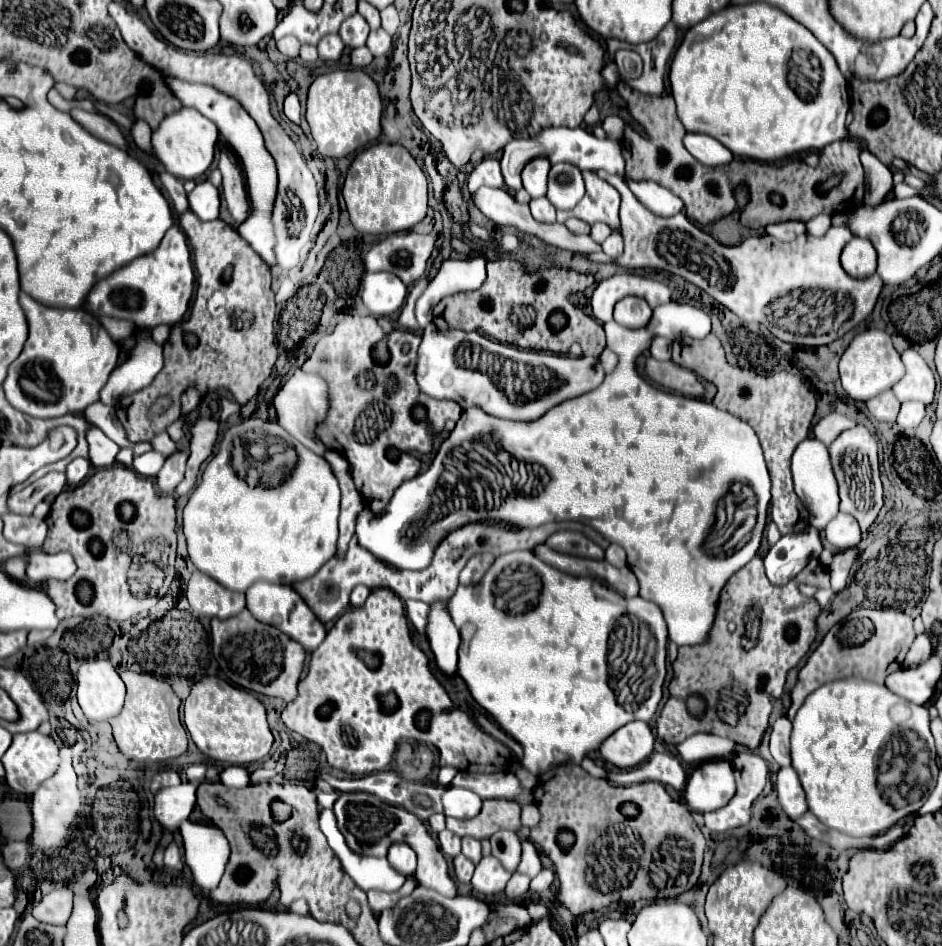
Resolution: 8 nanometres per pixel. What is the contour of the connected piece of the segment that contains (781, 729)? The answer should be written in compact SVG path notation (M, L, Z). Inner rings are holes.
M786 716L776 718L770 734L770 752L780 766L790 766L790 732L792 722Z

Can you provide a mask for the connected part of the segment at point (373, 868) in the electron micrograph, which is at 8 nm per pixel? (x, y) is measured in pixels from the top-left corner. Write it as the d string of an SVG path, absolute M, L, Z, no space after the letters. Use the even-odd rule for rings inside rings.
M322 810L320 812L320 828L328 838L330 848L334 850L334 854L338 856L344 872L348 872L348 876L352 880L358 880L362 890L384 890L384 892L398 892L404 884L406 878L400 876L400 880L396 880L396 870L392 870L392 866L388 864L386 858L374 858L374 856L360 856L356 852L352 852L342 836L342 832L338 830L336 824L336 816L334 812Z

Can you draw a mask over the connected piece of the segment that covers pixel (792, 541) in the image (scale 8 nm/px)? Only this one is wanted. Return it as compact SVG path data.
M806 526L800 534L782 536L763 558L765 572L771 583L784 586L790 582L814 556L818 558L822 552L822 542L818 530Z

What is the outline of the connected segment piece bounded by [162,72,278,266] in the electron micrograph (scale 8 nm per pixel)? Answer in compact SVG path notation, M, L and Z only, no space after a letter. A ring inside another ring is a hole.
M162 72L162 76L164 76L168 88L172 90L172 94L180 100L180 104L184 108L196 108L200 114L208 116L208 120L218 124L220 134L228 140L228 144L238 154L238 158L242 162L242 168L244 168L244 174L246 174L248 200L250 200L250 212L244 218L244 224L238 226L238 232L264 258L264 262L268 266L276 266L276 254L274 254L276 236L274 236L272 208L274 208L274 200L276 200L278 176L276 176L276 162L264 146L264 138L262 138L260 128L256 126L256 122L250 118L250 114L240 106L240 102L236 98L216 90L214 86L206 86L206 84L200 84L200 82L186 82L186 80L180 80L180 78L176 78L172 74L166 74L166 72Z

